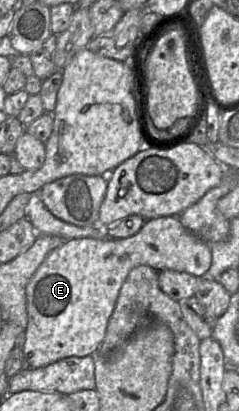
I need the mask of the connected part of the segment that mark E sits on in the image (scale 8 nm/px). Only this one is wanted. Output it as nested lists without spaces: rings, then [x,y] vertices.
[[[178,216],[146,220],[141,229],[128,238],[76,238],[65,241],[47,255],[26,285],[28,323],[20,339],[25,367],[41,368],[71,356],[96,355],[120,289],[133,268],[146,265],[158,271],[186,272],[200,278],[207,275],[211,261],[210,245],[186,229]]]

